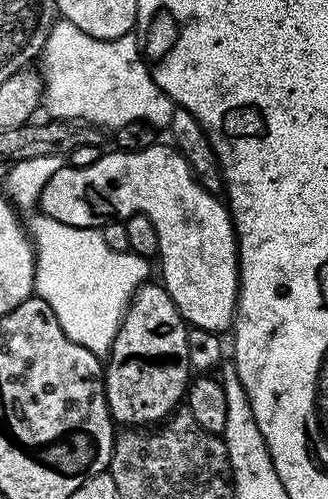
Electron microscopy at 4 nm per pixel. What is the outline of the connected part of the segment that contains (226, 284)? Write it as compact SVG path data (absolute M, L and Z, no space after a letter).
M157 144L142 152L104 152L98 160L94 160L94 164L86 164L86 168L65 164L46 181L38 210L46 218L87 230L135 214L144 214L150 220L154 220L154 228L158 228L160 241L159 277L163 286L170 292L178 312L189 327L206 328L206 332L223 335L233 329L236 302L240 298L240 249L236 246L236 229L227 205L217 195L206 192L206 188L199 186L192 169L186 164L179 150L168 146Z

